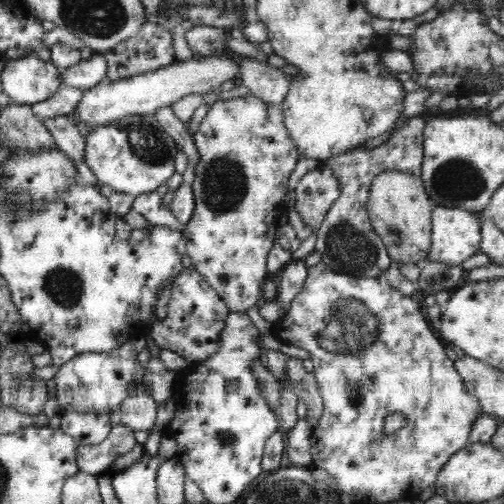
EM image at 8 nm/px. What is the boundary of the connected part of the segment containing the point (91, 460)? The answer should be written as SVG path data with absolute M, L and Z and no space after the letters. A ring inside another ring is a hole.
M118 423L112 427L108 438L97 445L82 445L76 447L76 461L79 471L94 476L100 474L112 474L111 465L115 460L130 452L136 446L134 431Z

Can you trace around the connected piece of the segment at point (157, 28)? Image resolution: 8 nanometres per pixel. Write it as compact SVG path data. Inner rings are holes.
M161 20L158 23L146 21L134 36L126 38L102 55L107 62L107 80L111 82L167 67L176 60L172 45L172 31Z

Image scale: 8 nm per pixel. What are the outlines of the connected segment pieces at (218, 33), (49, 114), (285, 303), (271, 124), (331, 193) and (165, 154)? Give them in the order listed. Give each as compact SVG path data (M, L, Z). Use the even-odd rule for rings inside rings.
M194 25L185 32L185 38L192 52L206 57L228 48L224 29L220 27Z
M62 87L52 95L49 99L38 101L31 104L32 111L36 114L40 120L46 120L46 118L56 118L56 116L70 115L80 100L84 96L84 92L88 92L88 88L72 88Z
M292 260L278 274L271 275L278 287L276 301L285 313L290 310L292 300L303 289L308 269L304 260Z
M252 95L216 101L198 126L198 131L192 135L199 154L191 185L195 209L182 230L191 266L220 295L230 312L260 307L264 302L262 287L270 276L267 256L276 241L276 230L280 227L276 222L283 214L280 204L287 205L284 198L288 194L288 178L296 162L301 159L300 153L289 137L280 106L268 104Z
M326 165L307 172L295 188L295 209L304 223L317 229L340 196L340 182Z
M155 113L128 115L114 120L112 124L90 127L92 130L85 137L82 161L90 167L100 183L109 184L115 191L138 196L156 191L175 173L174 159L179 146L162 130Z

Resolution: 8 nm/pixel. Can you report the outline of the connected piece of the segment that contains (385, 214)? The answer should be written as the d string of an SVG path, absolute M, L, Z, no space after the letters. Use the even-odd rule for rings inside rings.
M396 169L379 172L372 179L369 197L365 202L365 211L373 231L383 240L392 260L419 266L426 261L431 245L433 209L421 177Z

